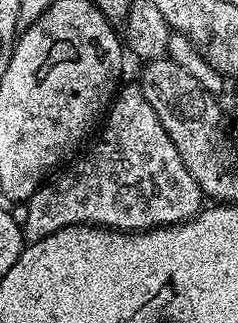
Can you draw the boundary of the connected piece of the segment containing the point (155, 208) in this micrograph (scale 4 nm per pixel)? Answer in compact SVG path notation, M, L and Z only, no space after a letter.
M124 83L119 86L103 118L103 125L104 130L101 131L100 138L92 146L89 144L67 168L60 171L65 173L57 172L51 179L45 180L34 196L28 198L26 202L28 210L25 211L24 217L22 213L25 242L46 239L46 235L50 235L52 230L71 225L90 225L121 231L157 229L160 225L178 225L182 221L189 221L200 212L202 194L198 183L194 175L186 171L186 163L182 163L178 147L170 143L166 127L158 123L158 115L154 115L154 107L146 103L146 95L142 95L139 84Z

